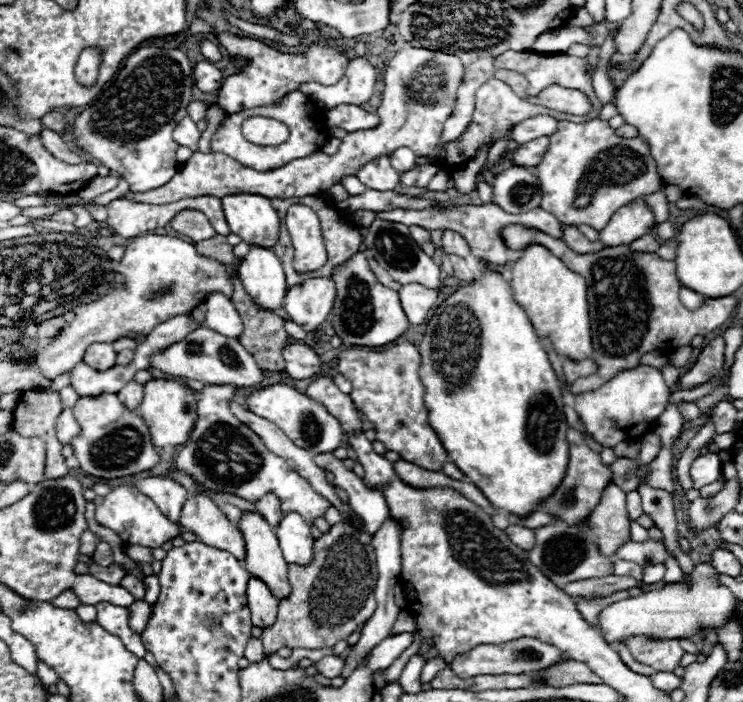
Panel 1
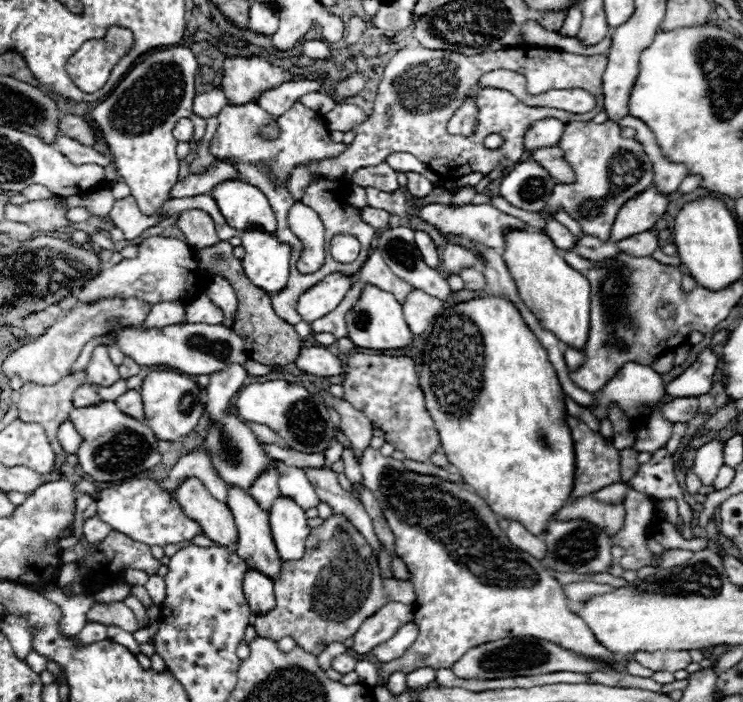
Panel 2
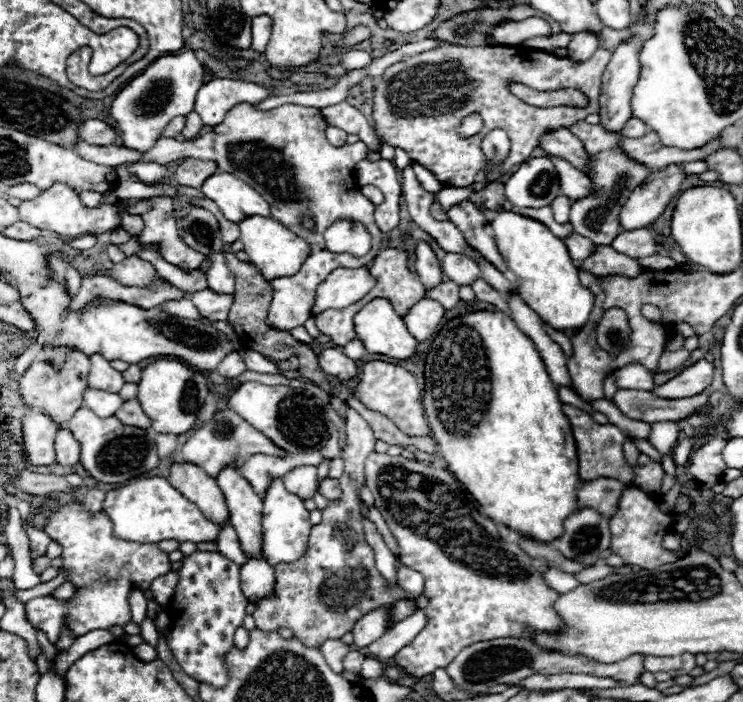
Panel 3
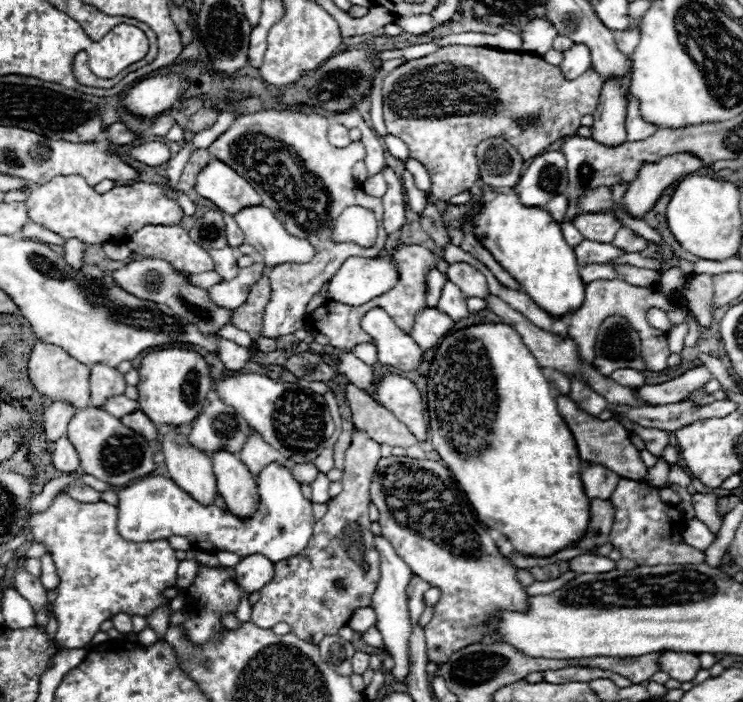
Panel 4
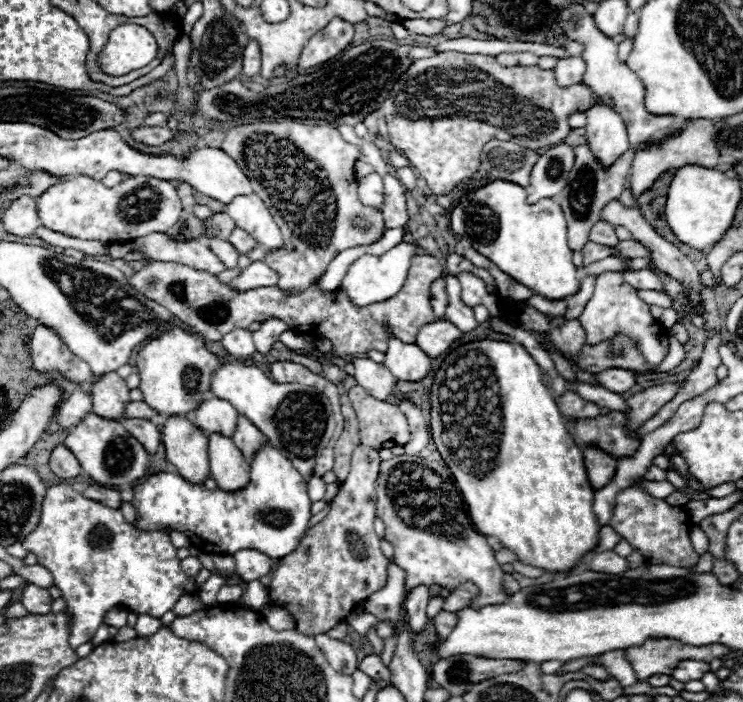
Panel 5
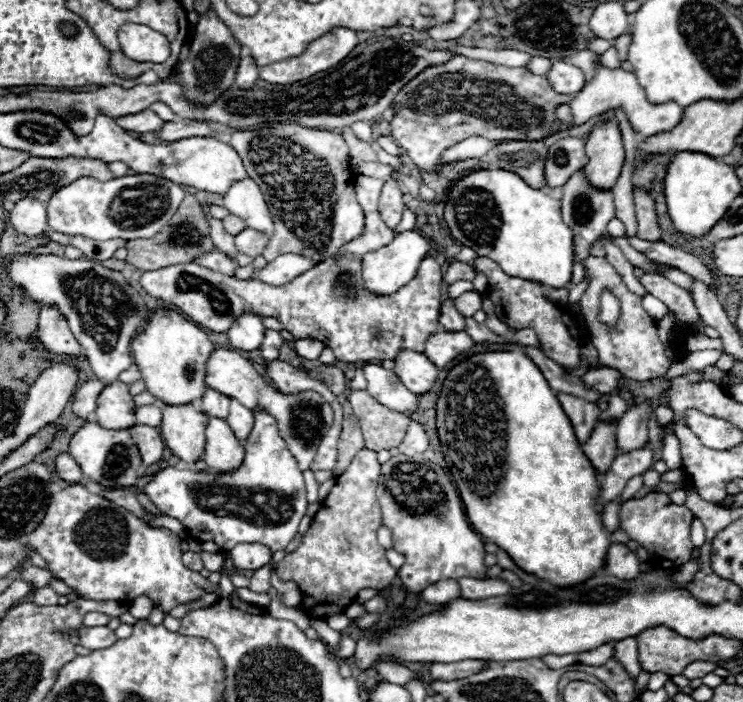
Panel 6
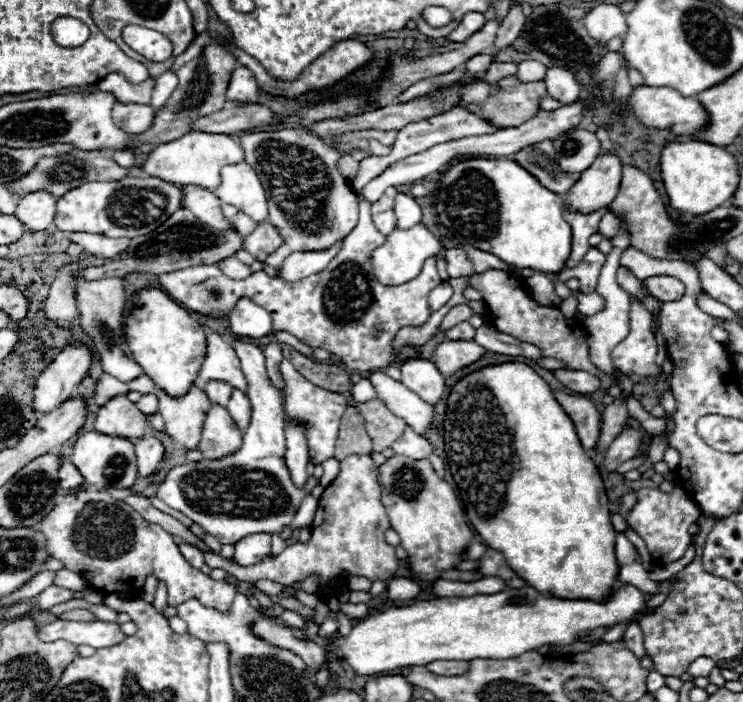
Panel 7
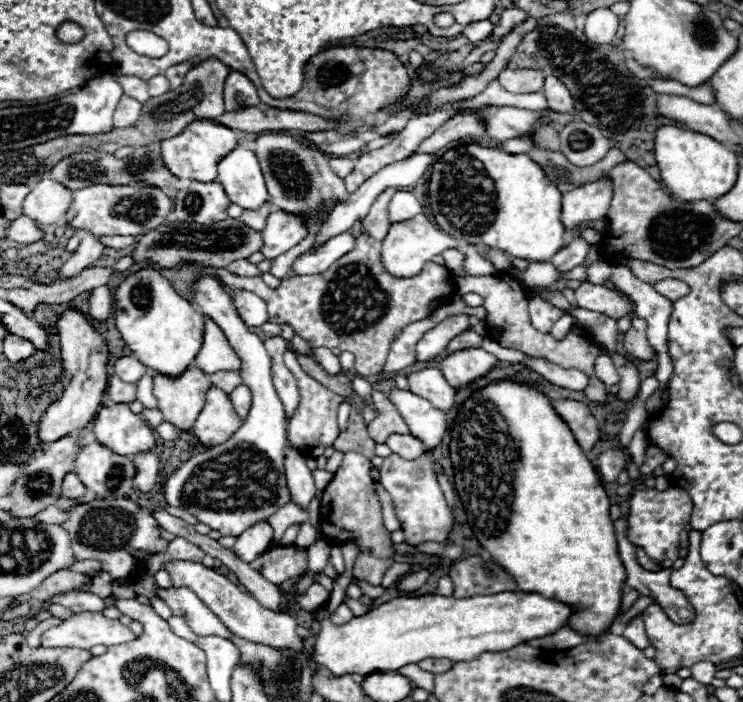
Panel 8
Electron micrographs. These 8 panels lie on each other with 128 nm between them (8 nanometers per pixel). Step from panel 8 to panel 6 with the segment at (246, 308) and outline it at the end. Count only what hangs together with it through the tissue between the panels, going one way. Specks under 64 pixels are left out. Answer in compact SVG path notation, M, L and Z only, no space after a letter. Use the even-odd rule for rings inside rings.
M242 314L234 320L228 330L228 340L232 348L238 350L256 350L264 340L264 324L262 318L256 314Z

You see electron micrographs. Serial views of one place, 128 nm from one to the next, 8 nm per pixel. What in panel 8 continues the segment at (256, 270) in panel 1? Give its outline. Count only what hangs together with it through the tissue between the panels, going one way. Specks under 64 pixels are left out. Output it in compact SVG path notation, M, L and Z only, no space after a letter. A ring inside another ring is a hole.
M240 144L218 162L218 180L230 202L242 208L260 208L270 198L258 156Z

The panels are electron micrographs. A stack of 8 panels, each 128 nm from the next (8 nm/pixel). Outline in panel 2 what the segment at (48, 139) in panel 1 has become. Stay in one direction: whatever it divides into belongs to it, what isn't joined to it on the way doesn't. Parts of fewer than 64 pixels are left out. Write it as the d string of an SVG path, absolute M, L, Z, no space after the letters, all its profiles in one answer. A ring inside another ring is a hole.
M58 136L54 142L54 148L58 148L68 160L76 164L100 164L100 166L112 164L112 156L100 154L92 146L84 146L78 140L72 140L68 136Z

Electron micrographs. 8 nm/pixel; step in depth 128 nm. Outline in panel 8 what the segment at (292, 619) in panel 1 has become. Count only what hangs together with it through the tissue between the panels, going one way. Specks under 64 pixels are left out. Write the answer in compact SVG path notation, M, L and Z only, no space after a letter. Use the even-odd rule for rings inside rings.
M346 452L342 466L336 470L332 482L326 486L322 496L322 534L326 540L354 540L360 546L360 552L354 563L354 576L366 580L372 586L382 584L386 568L394 562L390 558L390 532L382 524L382 508L376 494L376 484L370 478L370 462L358 452ZM290 546L290 552L282 552L282 548L272 548L252 560L250 566L258 570L272 584L280 584L286 578L294 578L298 574L306 574L308 570L308 552L298 546Z

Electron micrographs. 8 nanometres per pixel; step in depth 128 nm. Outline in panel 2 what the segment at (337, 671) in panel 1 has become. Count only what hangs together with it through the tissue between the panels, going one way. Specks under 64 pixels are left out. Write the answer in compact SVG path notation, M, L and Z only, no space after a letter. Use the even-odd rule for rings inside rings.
M340 654L340 656L336 656L332 660L332 668L338 670L338 672L342 672L342 674L352 672L356 668L356 664L358 664L358 658L352 656L352 654Z

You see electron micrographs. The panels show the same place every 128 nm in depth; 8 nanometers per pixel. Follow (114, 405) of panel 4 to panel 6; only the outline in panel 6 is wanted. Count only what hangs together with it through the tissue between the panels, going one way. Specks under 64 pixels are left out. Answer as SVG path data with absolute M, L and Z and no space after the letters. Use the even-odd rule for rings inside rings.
M140 406L136 408L136 422L156 428L162 422L162 410L158 406Z

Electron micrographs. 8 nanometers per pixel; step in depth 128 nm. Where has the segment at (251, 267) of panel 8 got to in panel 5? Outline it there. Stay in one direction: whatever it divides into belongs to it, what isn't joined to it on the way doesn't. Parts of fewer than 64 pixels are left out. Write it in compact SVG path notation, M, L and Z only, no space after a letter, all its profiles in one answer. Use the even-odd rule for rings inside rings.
M154 232L144 238L132 240L132 248L144 250L152 260L186 264L190 268L206 270L212 274L220 274L226 270L226 266L218 260L218 256L214 252L210 252L208 246L204 246L196 240L190 240L190 242L170 240L164 232Z

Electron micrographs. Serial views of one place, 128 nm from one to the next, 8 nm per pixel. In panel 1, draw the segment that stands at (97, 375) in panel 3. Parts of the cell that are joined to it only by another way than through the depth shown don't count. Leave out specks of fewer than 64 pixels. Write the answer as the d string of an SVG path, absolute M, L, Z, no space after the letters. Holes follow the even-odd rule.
M98 342L86 350L84 362L98 368L98 370L106 370L116 364L116 352L110 342Z

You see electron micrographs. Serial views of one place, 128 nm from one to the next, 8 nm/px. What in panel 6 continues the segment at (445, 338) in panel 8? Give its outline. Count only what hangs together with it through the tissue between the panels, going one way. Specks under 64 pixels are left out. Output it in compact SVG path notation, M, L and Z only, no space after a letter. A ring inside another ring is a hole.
M464 292L462 296L458 296L454 300L454 306L458 308L458 312L466 318L466 316L474 316L474 312L478 312L482 308L482 300L478 296L478 292Z

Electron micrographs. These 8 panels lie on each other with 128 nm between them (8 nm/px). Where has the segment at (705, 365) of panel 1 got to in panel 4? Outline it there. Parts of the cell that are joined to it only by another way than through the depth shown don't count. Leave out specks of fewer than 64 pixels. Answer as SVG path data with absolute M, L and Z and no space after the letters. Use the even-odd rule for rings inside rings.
M698 366L670 382L652 384L652 386L646 384L646 386L638 388L638 400L646 402L646 404L656 404L656 406L682 402L692 390L696 390L698 386L704 386L710 378L712 378L712 374L704 366Z

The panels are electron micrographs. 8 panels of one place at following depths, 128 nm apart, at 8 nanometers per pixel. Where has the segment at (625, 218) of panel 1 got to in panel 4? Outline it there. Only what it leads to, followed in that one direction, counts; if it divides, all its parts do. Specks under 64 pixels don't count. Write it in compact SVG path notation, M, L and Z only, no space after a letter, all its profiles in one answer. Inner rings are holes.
M684 152L674 154L674 156L664 156L658 162L642 164L636 180L630 184L630 188L626 190L626 196L622 200L626 210L632 216L642 218L654 206L654 202L658 200L662 190L666 190L678 178L700 170L702 166L704 166L704 162L698 156L684 154Z

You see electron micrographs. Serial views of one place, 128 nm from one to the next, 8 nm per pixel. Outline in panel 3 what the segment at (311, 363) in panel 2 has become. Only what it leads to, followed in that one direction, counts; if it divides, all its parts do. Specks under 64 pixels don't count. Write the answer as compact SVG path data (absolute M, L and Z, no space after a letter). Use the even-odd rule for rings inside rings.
M324 348L318 354L318 364L326 374L338 380L352 380L358 376L358 364L348 358L340 348Z

